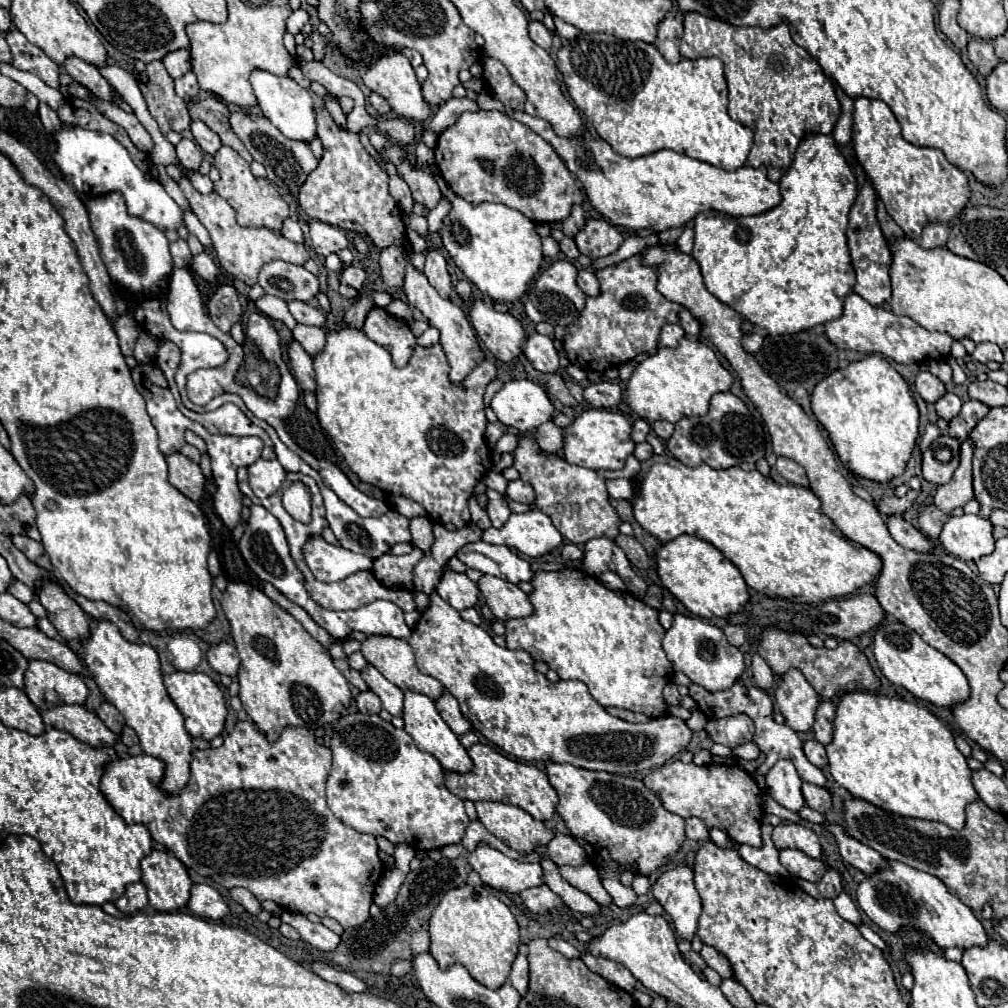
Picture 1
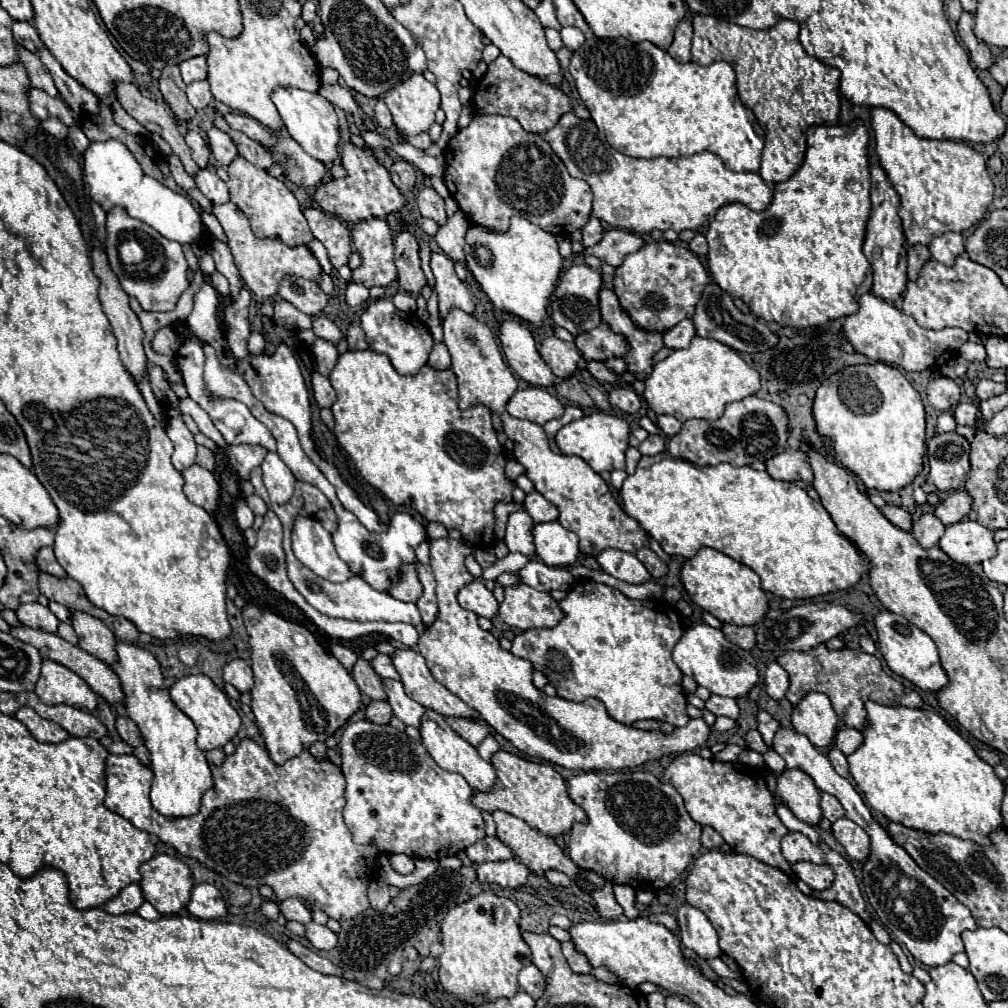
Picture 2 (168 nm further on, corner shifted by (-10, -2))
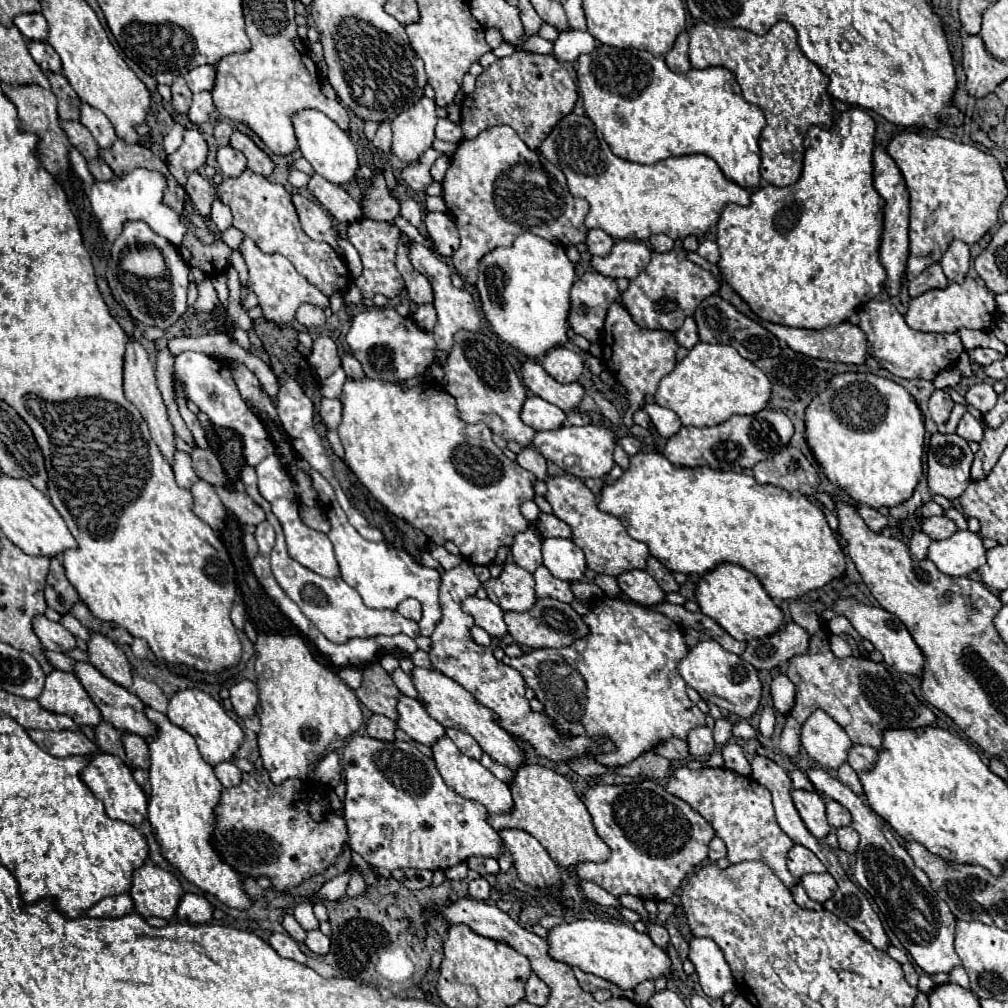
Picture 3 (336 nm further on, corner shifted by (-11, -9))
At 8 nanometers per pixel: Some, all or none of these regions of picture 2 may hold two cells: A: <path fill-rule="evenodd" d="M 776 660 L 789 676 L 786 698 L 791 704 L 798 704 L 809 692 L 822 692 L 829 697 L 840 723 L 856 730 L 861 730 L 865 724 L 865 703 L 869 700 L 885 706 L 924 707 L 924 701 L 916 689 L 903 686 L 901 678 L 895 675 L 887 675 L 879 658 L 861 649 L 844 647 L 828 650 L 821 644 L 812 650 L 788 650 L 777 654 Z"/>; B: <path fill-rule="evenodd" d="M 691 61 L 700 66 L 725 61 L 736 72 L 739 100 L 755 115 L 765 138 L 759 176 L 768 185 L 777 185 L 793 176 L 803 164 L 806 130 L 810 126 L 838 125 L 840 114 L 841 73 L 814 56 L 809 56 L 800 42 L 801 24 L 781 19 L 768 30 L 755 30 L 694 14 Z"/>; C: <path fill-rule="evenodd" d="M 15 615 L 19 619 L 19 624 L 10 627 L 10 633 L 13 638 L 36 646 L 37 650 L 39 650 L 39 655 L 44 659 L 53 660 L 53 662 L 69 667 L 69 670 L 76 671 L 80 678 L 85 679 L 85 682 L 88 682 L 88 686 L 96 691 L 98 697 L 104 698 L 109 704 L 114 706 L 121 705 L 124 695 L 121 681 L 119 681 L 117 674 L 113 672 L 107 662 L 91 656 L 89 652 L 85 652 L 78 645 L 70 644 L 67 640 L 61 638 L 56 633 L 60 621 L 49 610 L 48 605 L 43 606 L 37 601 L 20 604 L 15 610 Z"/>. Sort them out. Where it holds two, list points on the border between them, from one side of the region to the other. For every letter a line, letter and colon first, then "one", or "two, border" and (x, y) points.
A: one
B: one
C: two, border (19, 623), (37, 629), (55, 633)

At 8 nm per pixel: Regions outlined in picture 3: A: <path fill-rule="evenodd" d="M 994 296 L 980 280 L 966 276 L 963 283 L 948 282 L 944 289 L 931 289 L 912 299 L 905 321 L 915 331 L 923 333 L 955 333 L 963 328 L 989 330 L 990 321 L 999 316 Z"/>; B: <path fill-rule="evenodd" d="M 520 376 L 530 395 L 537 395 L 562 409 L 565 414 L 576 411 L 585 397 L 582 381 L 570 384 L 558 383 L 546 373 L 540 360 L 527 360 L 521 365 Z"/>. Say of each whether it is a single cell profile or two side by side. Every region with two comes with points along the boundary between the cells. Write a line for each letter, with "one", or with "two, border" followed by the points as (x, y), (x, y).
A: one
B: one

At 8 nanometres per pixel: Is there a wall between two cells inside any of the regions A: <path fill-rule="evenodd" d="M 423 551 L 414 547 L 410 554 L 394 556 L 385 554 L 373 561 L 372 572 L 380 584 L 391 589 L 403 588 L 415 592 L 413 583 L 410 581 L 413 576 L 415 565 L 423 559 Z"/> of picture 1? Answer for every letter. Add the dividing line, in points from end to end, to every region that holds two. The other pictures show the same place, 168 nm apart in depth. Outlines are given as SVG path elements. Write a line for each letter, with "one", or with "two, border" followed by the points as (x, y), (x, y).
A: one

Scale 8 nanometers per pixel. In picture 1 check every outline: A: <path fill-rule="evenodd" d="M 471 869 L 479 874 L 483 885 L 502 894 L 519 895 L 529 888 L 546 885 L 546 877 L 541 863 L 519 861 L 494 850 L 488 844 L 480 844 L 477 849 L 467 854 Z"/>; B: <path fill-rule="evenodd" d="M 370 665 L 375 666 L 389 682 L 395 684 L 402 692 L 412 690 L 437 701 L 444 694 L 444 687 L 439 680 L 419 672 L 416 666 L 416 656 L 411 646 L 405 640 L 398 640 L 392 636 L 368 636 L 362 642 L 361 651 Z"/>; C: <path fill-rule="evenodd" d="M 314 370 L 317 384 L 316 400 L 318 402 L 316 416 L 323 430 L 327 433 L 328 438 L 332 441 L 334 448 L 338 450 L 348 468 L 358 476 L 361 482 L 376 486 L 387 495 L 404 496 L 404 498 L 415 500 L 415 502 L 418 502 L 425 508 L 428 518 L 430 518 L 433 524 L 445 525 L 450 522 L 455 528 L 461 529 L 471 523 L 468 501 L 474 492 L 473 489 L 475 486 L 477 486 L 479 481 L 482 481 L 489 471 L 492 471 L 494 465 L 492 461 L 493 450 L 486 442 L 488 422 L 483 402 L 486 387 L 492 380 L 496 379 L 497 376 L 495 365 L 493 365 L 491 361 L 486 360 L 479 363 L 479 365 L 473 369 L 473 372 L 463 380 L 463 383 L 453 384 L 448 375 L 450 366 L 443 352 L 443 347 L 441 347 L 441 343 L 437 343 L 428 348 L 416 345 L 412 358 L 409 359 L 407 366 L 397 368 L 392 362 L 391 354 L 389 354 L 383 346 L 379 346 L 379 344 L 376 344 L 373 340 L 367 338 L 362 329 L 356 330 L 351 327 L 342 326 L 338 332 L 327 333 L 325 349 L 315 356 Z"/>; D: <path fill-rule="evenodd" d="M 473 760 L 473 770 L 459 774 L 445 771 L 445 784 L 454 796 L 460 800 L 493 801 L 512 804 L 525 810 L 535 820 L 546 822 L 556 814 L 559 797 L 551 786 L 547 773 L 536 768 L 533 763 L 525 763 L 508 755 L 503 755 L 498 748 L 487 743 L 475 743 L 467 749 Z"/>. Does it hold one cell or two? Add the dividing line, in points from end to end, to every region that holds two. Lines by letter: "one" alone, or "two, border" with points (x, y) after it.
A: one
B: one
C: one
D: one

